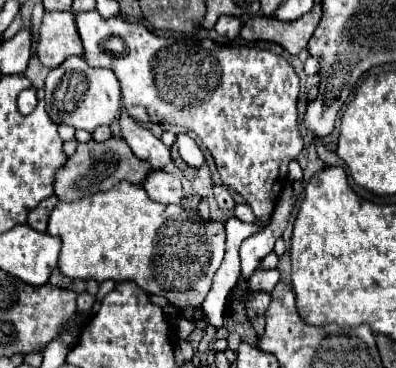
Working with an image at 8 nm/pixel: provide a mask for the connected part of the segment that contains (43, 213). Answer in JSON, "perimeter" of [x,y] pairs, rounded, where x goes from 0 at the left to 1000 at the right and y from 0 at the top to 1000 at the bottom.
{"perimeter":[[[129,533],[129,538],[119,538],[119,543],[109,543],[78,582],[73,582],[73,598],[68,598],[68,609],[78,614],[78,620],[88,620],[88,625],[98,625],[98,630],[114,630],[119,625],[119,598],[124,598],[124,582],[129,582],[129,571],[139,565],[139,554],[149,549],[149,538],[139,538],[139,533]]]}

